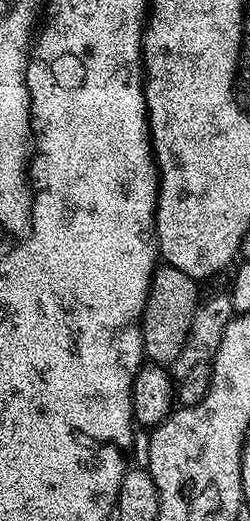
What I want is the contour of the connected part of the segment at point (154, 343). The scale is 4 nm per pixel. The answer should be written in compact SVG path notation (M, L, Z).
M160 264L153 270L144 314L140 318L142 344L147 361L169 364L168 362L180 358L182 344L186 344L186 336L194 320L194 312L202 301L202 294L196 291L196 286L198 286L197 279L186 276L186 272L173 266Z

